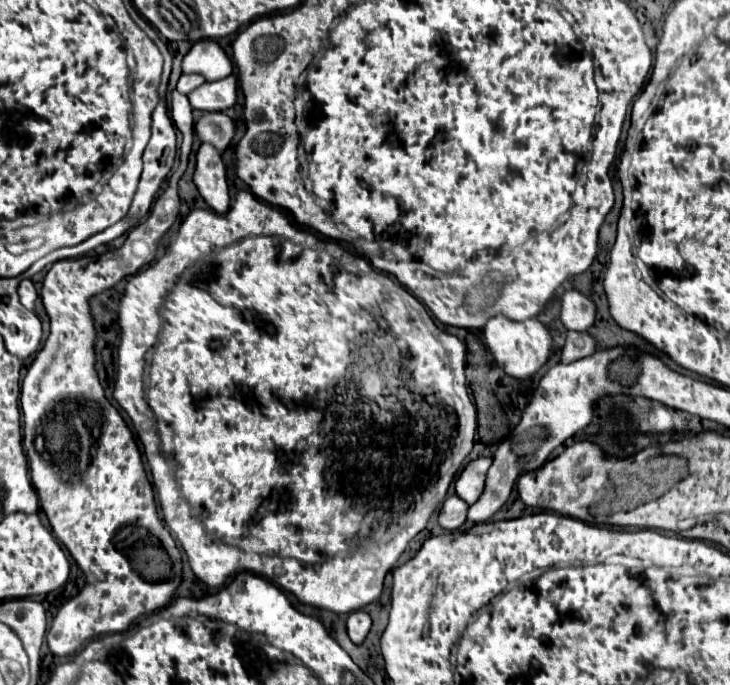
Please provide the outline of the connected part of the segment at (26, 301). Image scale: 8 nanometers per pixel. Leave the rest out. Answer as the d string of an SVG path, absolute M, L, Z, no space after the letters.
M28 278L22 280L22 282L20 282L20 288L18 288L18 294L20 294L20 302L22 302L28 310L34 310L34 302L36 302L36 298L38 298L38 292L36 292L32 280L28 280Z

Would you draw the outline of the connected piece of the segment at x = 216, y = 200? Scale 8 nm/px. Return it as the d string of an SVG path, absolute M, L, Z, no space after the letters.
M202 144L196 156L196 172L194 172L194 184L206 204L222 214L228 212L230 196L228 196L228 182L226 182L226 168L218 154L218 150L212 144Z

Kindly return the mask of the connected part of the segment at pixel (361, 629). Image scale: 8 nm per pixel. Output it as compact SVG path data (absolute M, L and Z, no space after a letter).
M358 610L358 612L352 612L350 618L348 618L348 634L350 634L350 640L354 644L362 644L368 636L372 628L372 618L368 612L364 610Z

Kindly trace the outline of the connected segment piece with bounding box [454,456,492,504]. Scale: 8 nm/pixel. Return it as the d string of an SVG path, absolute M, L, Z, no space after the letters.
M476 458L466 464L466 468L456 478L456 496L462 498L466 504L474 504L478 496L482 494L482 482L486 480L486 472L490 468L490 458Z

